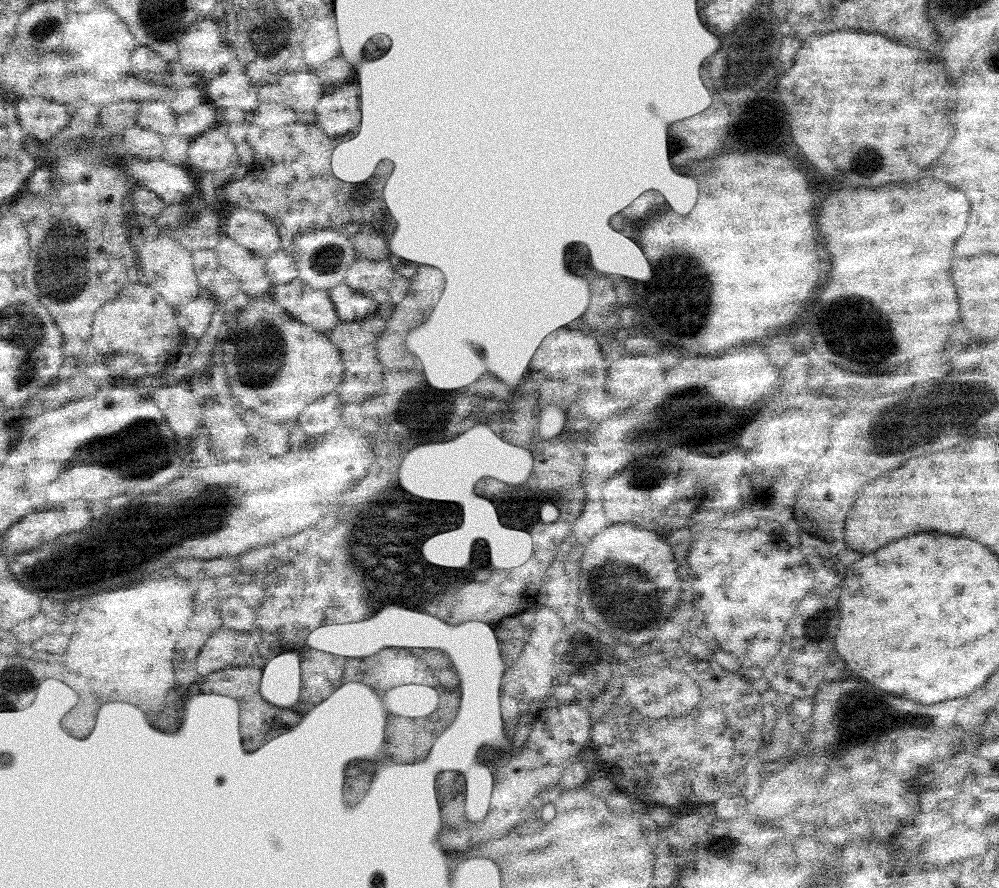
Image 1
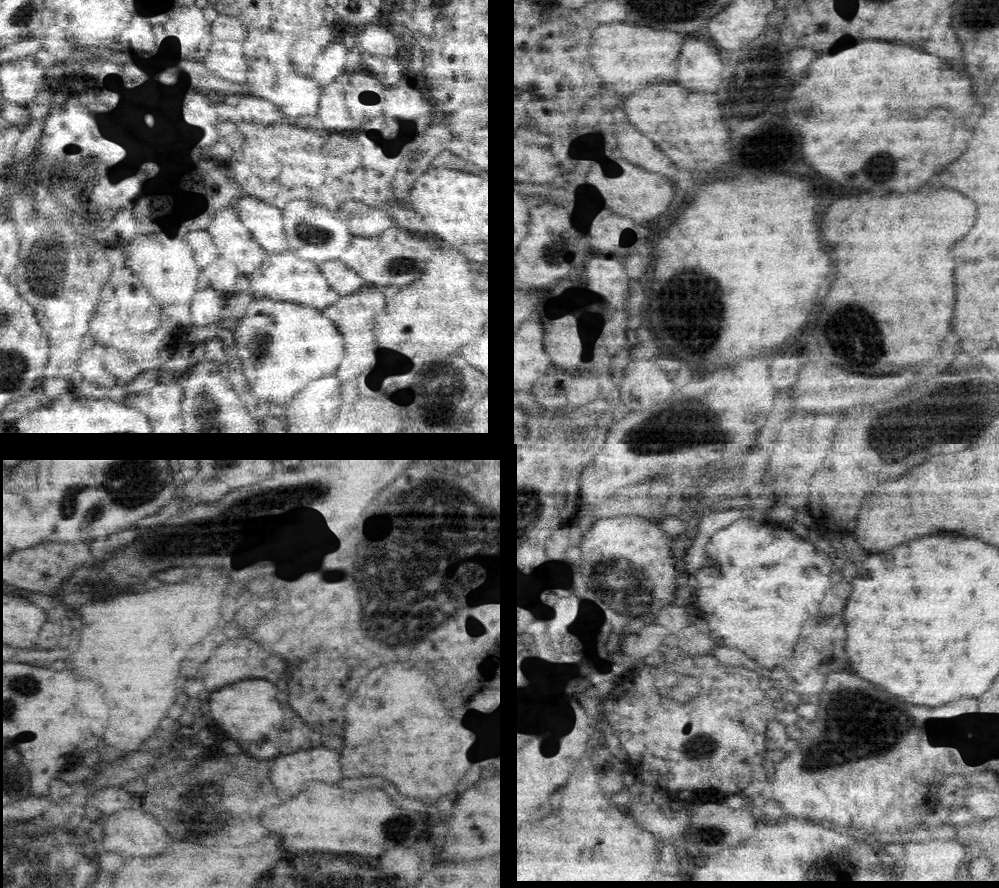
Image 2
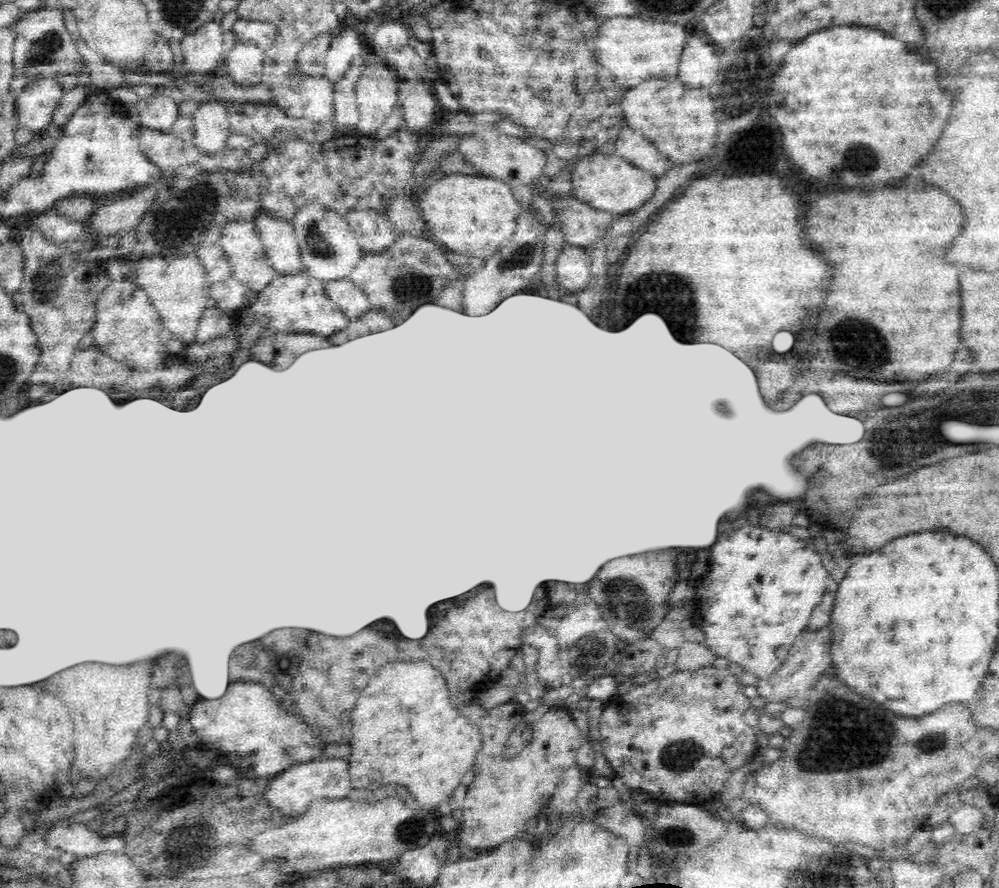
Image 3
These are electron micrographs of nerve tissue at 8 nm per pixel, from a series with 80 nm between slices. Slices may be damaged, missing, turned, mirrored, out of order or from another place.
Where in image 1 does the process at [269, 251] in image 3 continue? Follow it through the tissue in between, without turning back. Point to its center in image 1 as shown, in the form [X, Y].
[252, 230]

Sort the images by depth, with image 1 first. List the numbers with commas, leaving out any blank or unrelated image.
1, 2, 3

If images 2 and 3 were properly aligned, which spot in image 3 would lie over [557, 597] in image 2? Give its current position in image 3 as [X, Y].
[563, 611]

